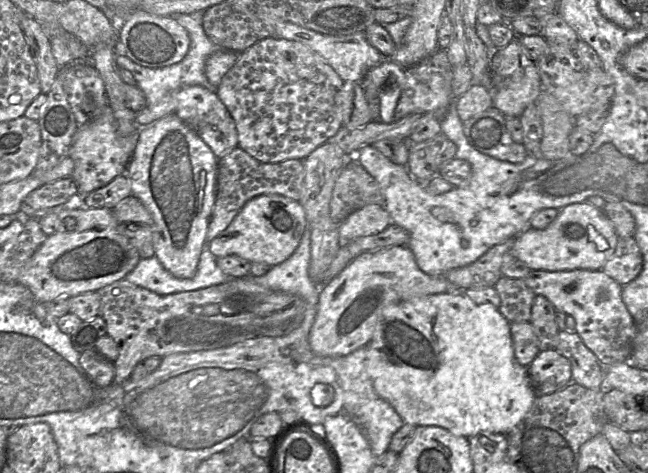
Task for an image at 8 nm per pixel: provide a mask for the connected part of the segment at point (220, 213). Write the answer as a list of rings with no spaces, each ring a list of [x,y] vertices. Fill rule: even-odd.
[[[239,147],[218,159],[216,200],[206,234],[206,244],[222,233],[238,215],[243,206],[259,195],[281,195],[300,200],[304,187],[304,163],[288,159],[278,163],[262,163]]]

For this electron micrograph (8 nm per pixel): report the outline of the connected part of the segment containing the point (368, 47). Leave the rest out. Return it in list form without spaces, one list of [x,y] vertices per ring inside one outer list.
[[[291,22],[278,24],[273,37],[301,42],[317,53],[344,82],[360,83],[366,73],[387,58],[374,48],[364,33],[345,36],[324,35]]]

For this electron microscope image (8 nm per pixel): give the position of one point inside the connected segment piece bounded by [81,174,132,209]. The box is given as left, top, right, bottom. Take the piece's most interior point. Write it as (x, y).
(108, 196)

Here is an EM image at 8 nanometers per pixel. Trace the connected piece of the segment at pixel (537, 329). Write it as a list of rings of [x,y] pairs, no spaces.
[[[536,295],[532,306],[530,324],[537,337],[540,352],[556,348],[558,326],[555,312],[556,309],[547,298]]]

